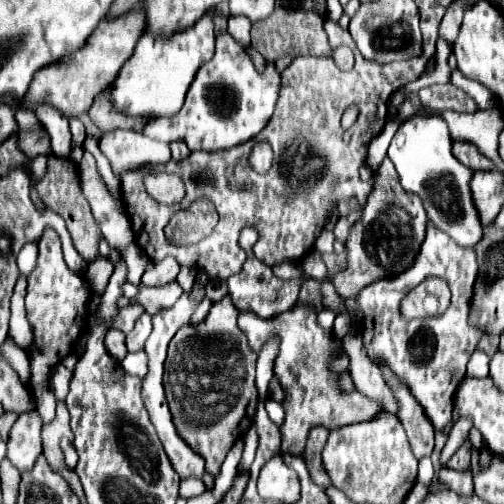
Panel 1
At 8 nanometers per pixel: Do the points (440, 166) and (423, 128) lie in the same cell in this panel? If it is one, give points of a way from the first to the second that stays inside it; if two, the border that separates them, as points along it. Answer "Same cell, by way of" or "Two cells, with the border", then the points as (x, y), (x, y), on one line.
Same cell, by way of (423, 147)

